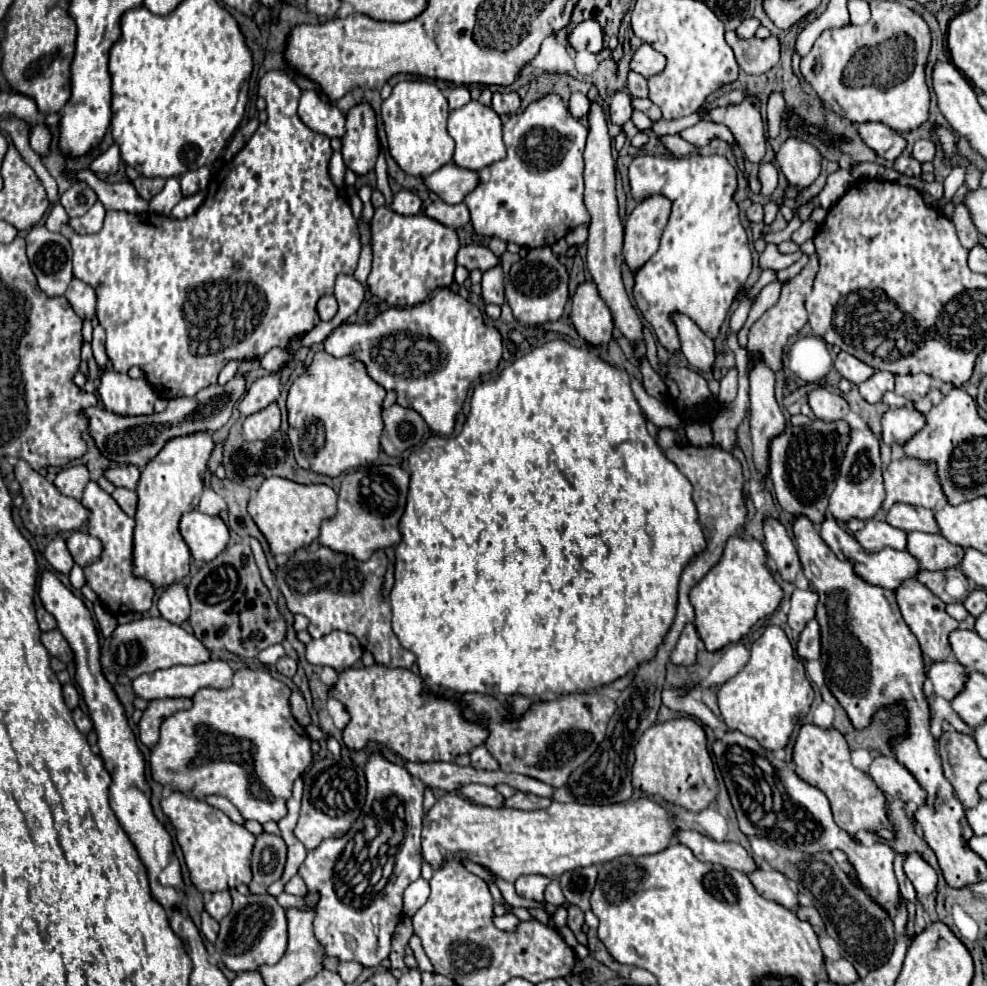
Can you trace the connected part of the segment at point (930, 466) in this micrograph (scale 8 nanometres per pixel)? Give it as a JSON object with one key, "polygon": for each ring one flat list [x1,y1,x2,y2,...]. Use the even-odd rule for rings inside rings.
{"polygon":[[900,456,890,462,884,470,884,488,888,494,884,500,884,510,896,502,934,510,946,500,934,462,922,462,908,456]]}

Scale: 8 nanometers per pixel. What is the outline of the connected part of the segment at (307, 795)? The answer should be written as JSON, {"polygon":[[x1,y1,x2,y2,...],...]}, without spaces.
{"polygon":[[322,758,312,762,304,774,304,796,302,796,302,810,298,824,294,828,296,838,308,848,314,850,326,838,340,838,344,836,354,820,360,816,362,806,366,800,366,778,364,770,354,764,350,758,348,762,336,762,334,758]]}

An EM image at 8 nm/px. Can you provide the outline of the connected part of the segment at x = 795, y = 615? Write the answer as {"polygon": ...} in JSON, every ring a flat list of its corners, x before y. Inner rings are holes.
{"polygon":[[794,590,792,592,792,600,790,600,790,612,788,612,788,626,794,632,800,632,808,620,814,618,814,610,816,610,816,592,812,590]]}

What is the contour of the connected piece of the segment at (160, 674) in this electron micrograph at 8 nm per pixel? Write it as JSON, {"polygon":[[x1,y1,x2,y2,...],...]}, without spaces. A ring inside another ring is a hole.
{"polygon":[[212,660,194,666,172,666,166,670,156,670,154,674,142,674,132,680,132,690,138,698,158,700,158,698,192,698,200,688,216,688,224,690,232,686,232,670,222,660]]}

